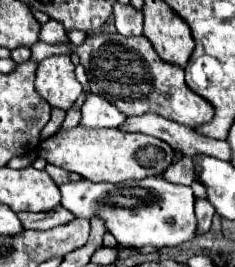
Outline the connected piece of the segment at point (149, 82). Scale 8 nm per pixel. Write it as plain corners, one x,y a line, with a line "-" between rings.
98,33
88,35
86,41
80,47
72,45
46,45
46,43
34,43
30,47
36,63
50,55
58,53
70,53
76,51
80,55
80,63
86,67
90,89
108,101
120,101
120,111
126,115
142,115
142,113
158,113
170,121
188,125
188,127
200,127
214,117
214,109
206,99
190,91
184,81
184,69
180,69
174,63
166,63
160,59
160,55
154,51
152,43
146,37
122,37
118,33

